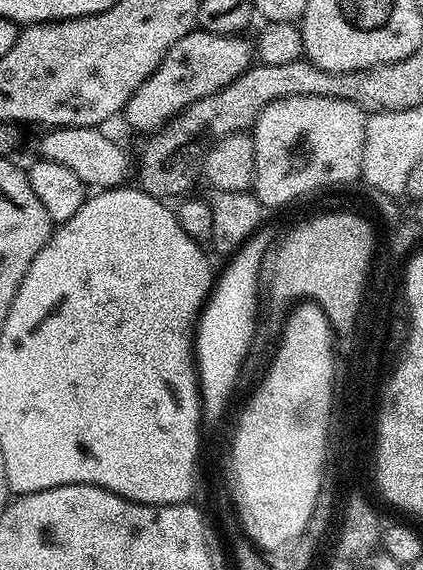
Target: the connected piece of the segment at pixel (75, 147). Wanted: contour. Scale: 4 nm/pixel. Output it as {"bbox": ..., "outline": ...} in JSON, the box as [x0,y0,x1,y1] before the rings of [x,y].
{"bbox":[40,127,131,189],"outline":[[[55,127],[44,132],[41,139],[40,158],[50,159],[59,165],[67,165],[79,181],[85,183],[89,189],[108,189],[128,184],[131,179],[131,163],[129,167],[129,155],[109,135],[104,135],[104,130],[95,127]]]}

